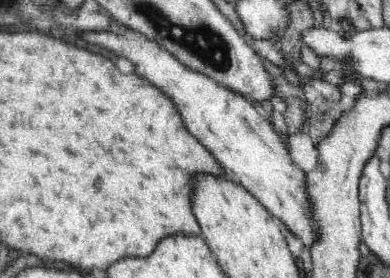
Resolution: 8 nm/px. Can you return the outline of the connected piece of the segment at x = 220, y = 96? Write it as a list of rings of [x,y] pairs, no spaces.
[[[83,31],[82,38],[100,44],[128,58],[137,73],[168,95],[181,114],[182,122],[200,144],[203,144],[224,167],[225,174],[254,195],[274,217],[280,219],[308,248],[316,240],[316,226],[311,217],[306,171],[292,160],[284,140],[278,134],[277,120],[267,116],[250,98],[221,86],[204,73],[188,69],[178,58],[142,33],[128,31]]]

